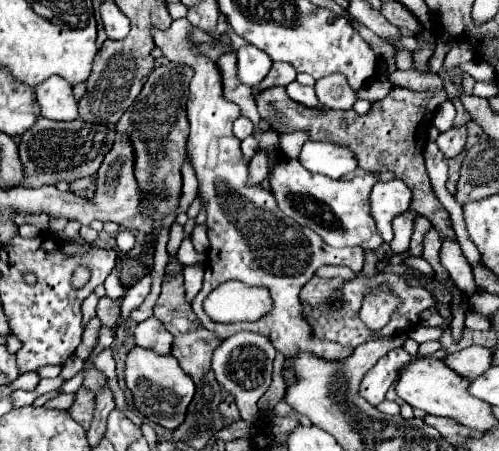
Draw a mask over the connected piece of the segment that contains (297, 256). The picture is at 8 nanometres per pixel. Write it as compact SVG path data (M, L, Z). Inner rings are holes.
M179 18L167 30L155 30L155 44L161 48L163 56L171 62L189 65L195 70L195 76L189 86L187 100L187 118L191 124L191 134L187 140L187 156L199 180L199 200L205 202L207 212L207 236L209 236L209 262L205 264L203 288L193 298L191 308L197 314L203 328L215 332L219 338L229 338L235 332L251 330L265 334L273 346L291 358L299 350L313 352L327 360L339 360L351 354L351 348L331 346L329 342L317 340L311 336L309 324L303 320L299 290L311 280L315 270L325 264L343 264L353 272L363 268L363 248L331 248L321 240L311 228L299 226L289 216L279 212L275 198L269 190L259 184L249 184L249 170L243 162L239 138L235 138L231 126L233 120L241 114L239 106L225 100L221 94L221 76L213 60L197 54L195 46L187 42L191 24L187 18ZM227 280L239 280L247 286L265 286L273 300L273 310L257 322L239 322L239 324L215 324L203 310L203 300L209 294L209 286L219 286Z

